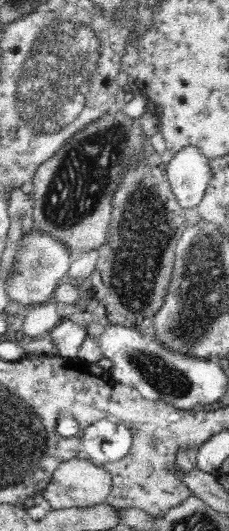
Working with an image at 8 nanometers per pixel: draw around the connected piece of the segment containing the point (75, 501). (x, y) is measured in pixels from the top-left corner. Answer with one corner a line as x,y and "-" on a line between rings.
75,458
65,461
57,467
42,495
48,500
51,509
91,506
99,504
112,491
112,473
106,466
97,464
91,459

